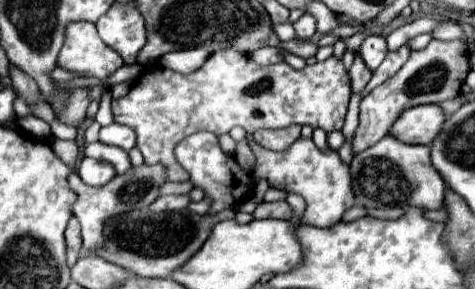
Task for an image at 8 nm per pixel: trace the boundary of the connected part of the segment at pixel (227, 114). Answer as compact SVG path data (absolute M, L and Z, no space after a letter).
M230 49L218 51L208 57L208 61L190 75L180 75L176 71L164 69L164 67L152 67L146 69L132 85L130 93L122 99L112 101L114 121L120 125L128 125L138 135L138 149L144 155L146 165L164 165L166 179L168 181L188 181L188 173L180 167L180 163L174 157L174 147L188 135L196 131L210 129L216 135L228 133L232 127L243 127L248 134L254 134L256 129L282 129L286 125L298 123L298 125L312 125L314 129L320 127L326 133L340 131L344 125L344 117L348 111L350 101L350 77L344 69L342 59L330 57L322 63L306 65L304 69L292 69L284 61L260 67L246 55L234 53Z

